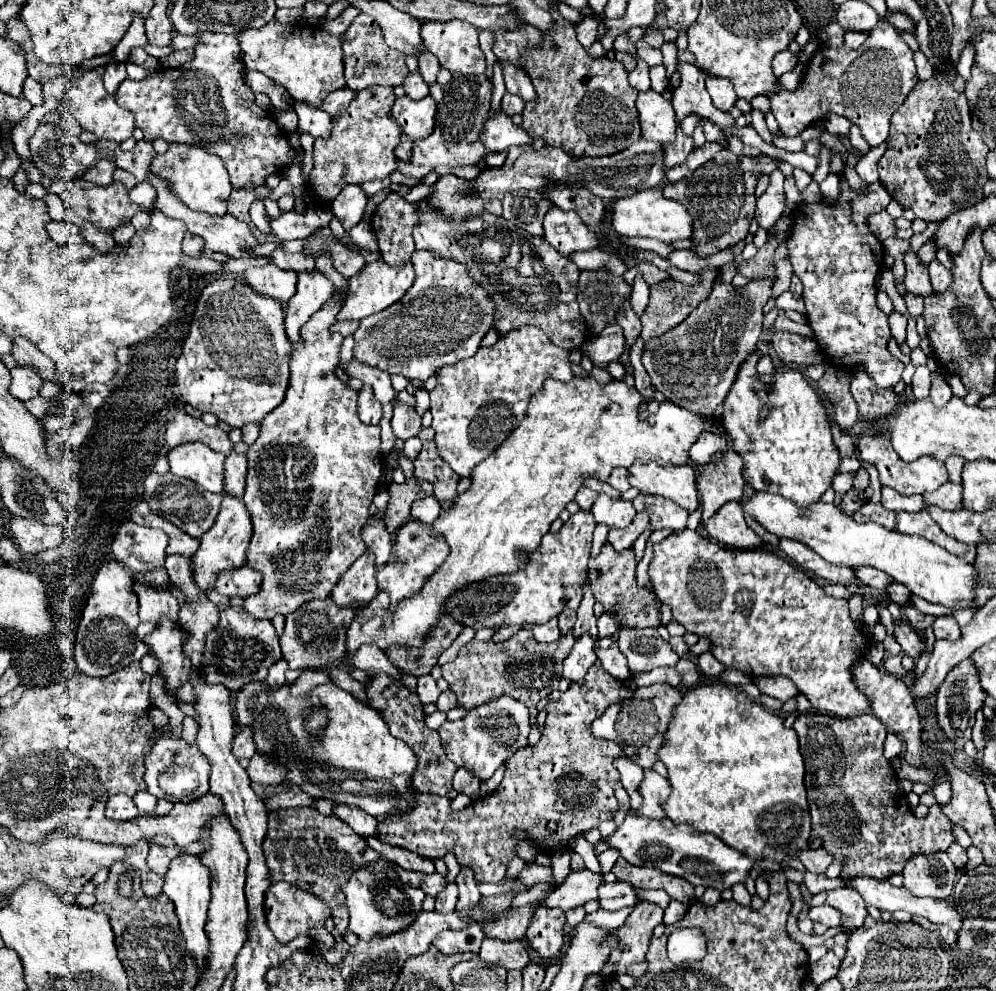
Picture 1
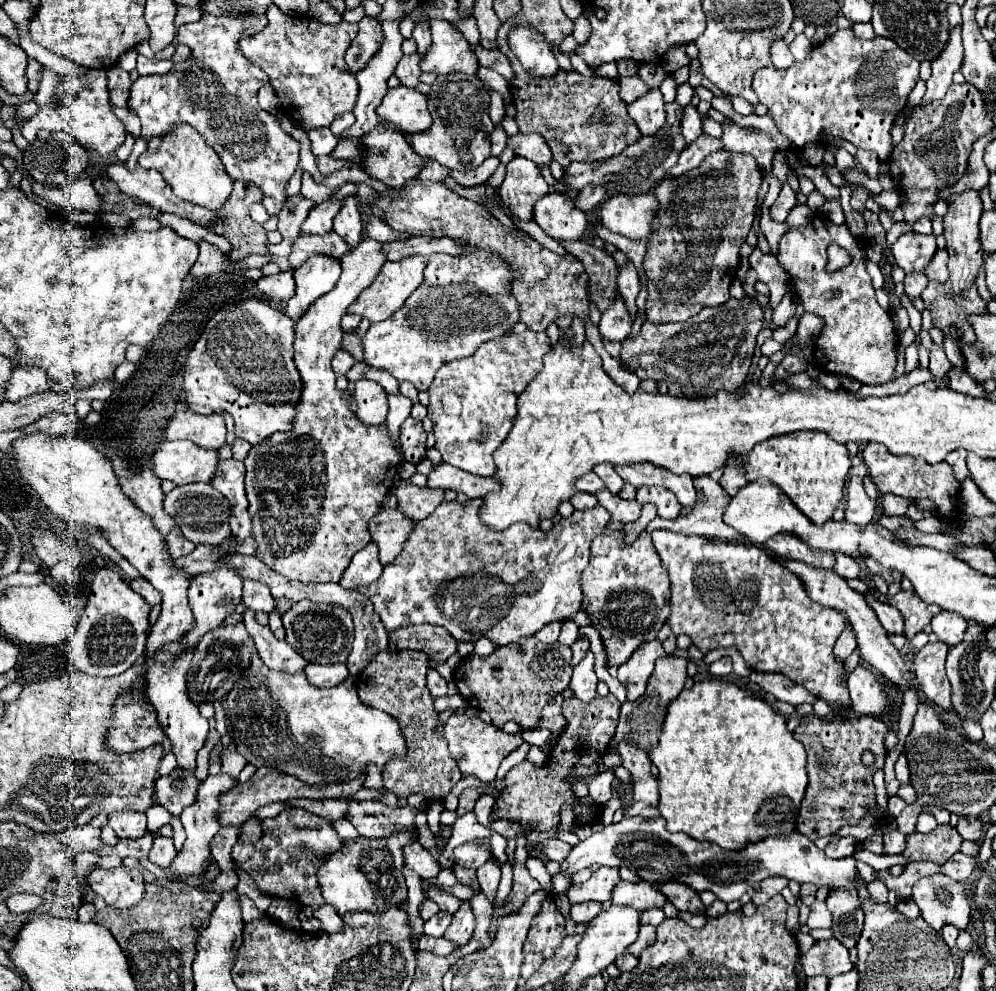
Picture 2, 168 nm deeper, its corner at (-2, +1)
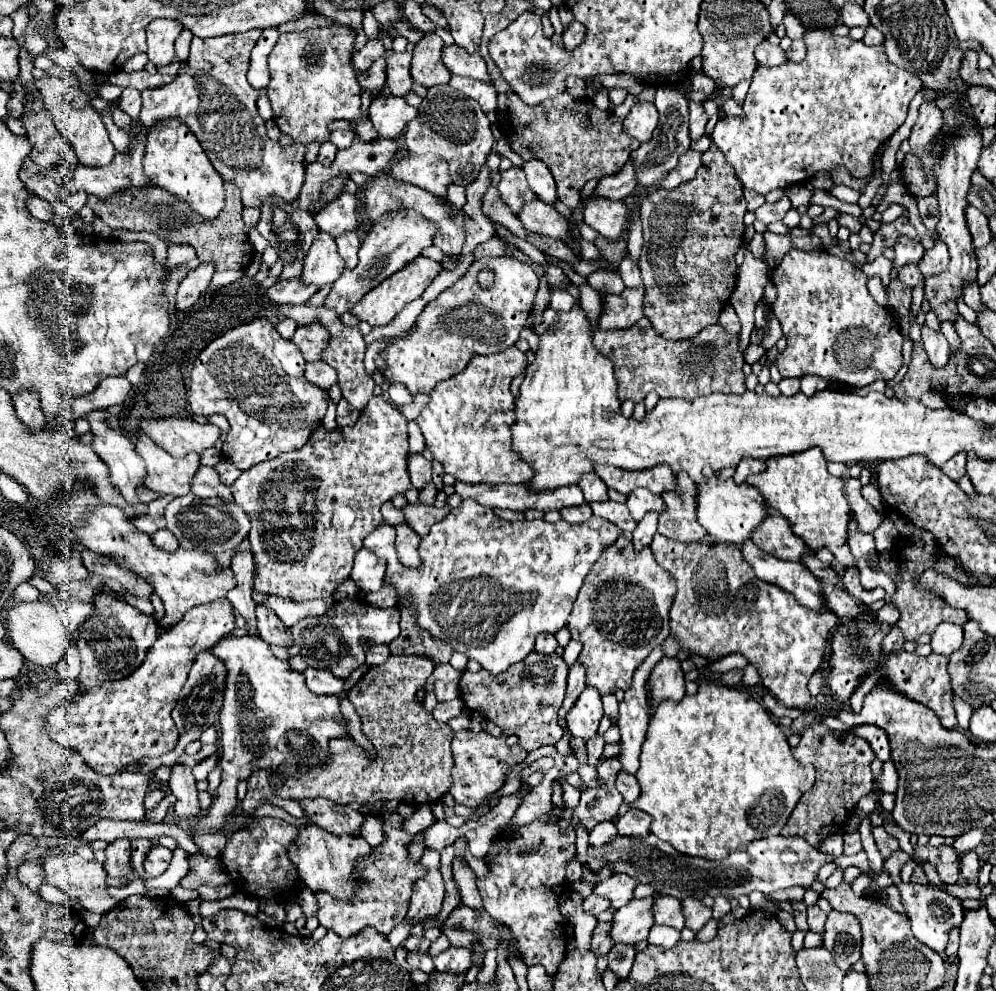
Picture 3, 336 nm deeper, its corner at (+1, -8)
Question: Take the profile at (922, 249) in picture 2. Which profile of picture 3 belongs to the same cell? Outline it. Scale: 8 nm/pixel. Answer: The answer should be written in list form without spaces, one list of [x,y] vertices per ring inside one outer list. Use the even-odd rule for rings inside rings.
[[[899,238],[895,248],[895,262],[893,266],[899,270],[903,264],[911,262],[911,264],[919,264],[921,256],[923,256],[923,246],[919,240],[911,240],[911,238]]]

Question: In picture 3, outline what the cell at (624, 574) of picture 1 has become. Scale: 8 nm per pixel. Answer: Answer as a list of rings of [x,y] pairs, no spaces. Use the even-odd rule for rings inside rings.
[[[619,536],[611,546],[607,546],[595,566],[589,570],[581,592],[573,604],[573,612],[569,614],[567,628],[573,636],[573,640],[579,640],[583,644],[583,650],[579,654],[579,662],[587,670],[587,686],[597,688],[601,696],[615,694],[617,688],[629,690],[631,680],[639,664],[649,656],[649,652],[655,646],[661,646],[663,640],[669,636],[669,608],[675,598],[675,580],[671,574],[667,574],[653,558],[649,548],[643,548],[641,552],[633,550],[631,540],[625,536]]]

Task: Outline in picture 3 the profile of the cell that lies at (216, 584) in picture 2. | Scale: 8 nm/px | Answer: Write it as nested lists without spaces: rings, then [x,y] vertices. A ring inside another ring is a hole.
[[[227,598],[191,608],[171,630],[165,630],[147,652],[145,662],[127,678],[103,682],[63,700],[47,714],[45,730],[63,748],[75,750],[99,774],[117,774],[125,766],[175,750],[179,740],[171,710],[201,650],[207,650],[235,628]]]

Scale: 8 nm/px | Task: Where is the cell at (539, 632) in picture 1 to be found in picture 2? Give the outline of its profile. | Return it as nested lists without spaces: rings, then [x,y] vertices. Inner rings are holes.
[[[550,623],[546,627],[542,627],[536,637],[542,641],[542,643],[556,643],[558,641],[558,635],[560,635],[560,623]]]

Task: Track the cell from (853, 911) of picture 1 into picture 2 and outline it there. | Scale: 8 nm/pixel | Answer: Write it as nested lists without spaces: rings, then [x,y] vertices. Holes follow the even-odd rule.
[[[832,889],[826,905],[834,917],[834,937],[844,945],[844,947],[854,947],[860,931],[862,931],[862,923],[864,923],[864,913],[860,907],[860,899],[858,899],[858,891],[852,889]]]

